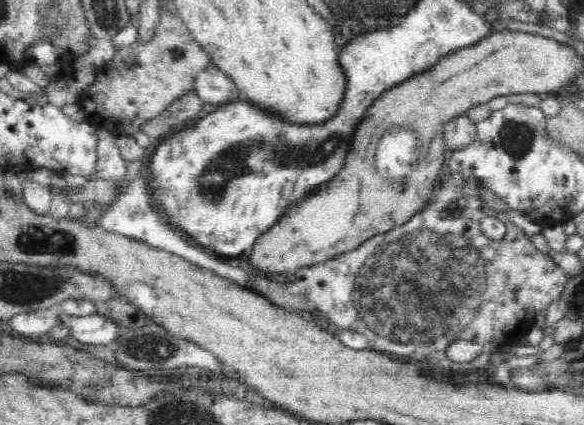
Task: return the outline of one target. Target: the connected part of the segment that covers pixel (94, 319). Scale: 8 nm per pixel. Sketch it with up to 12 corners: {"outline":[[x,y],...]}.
{"outline":[[97,312],[59,319],[87,344],[116,344],[121,327]]}

